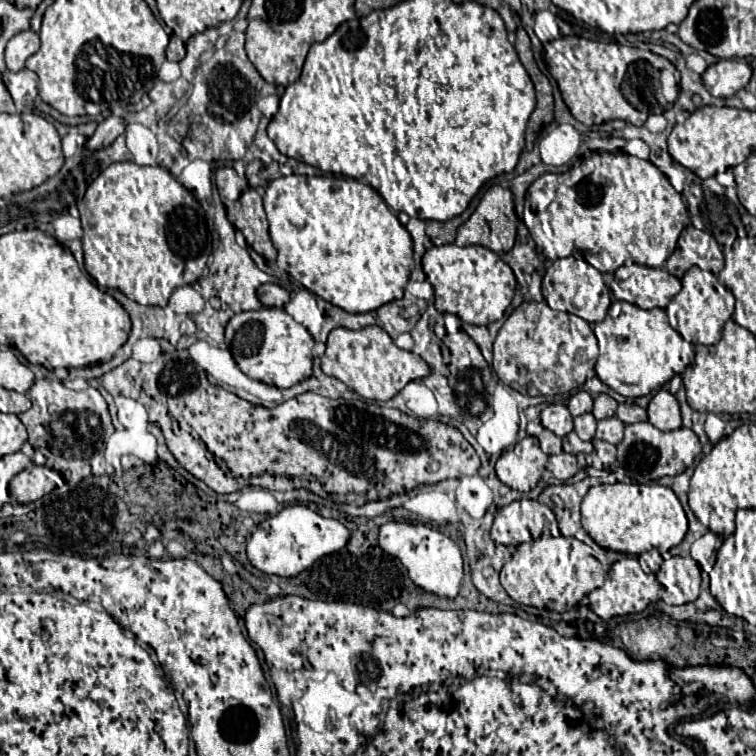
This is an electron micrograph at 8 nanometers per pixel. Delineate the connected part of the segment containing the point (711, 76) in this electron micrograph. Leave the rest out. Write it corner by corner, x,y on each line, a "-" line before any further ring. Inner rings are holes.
721,59
703,72
703,84
715,98
731,98
751,80
751,66
743,59

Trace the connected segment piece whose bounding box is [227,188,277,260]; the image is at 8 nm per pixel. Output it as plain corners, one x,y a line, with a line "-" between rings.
247,188
239,196
239,200
235,200
231,206
227,206
227,218
237,230
241,230
247,244
257,254
261,254
267,260
277,258
277,252
275,252
269,232
267,232
267,218
265,218
263,202
255,188

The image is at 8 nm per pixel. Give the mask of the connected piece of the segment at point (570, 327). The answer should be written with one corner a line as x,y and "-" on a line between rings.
523,302
501,326
493,344
493,370
499,380
517,392
531,396
555,396
559,392
571,392
583,386
587,372
595,366
599,348
591,324
567,312
557,312
547,306
547,302

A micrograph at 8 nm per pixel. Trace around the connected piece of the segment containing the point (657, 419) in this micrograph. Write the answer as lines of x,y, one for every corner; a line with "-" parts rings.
659,390
651,398
647,412
649,412
649,422
653,426
657,426
659,430
677,430
677,428
681,428
679,402
667,390

